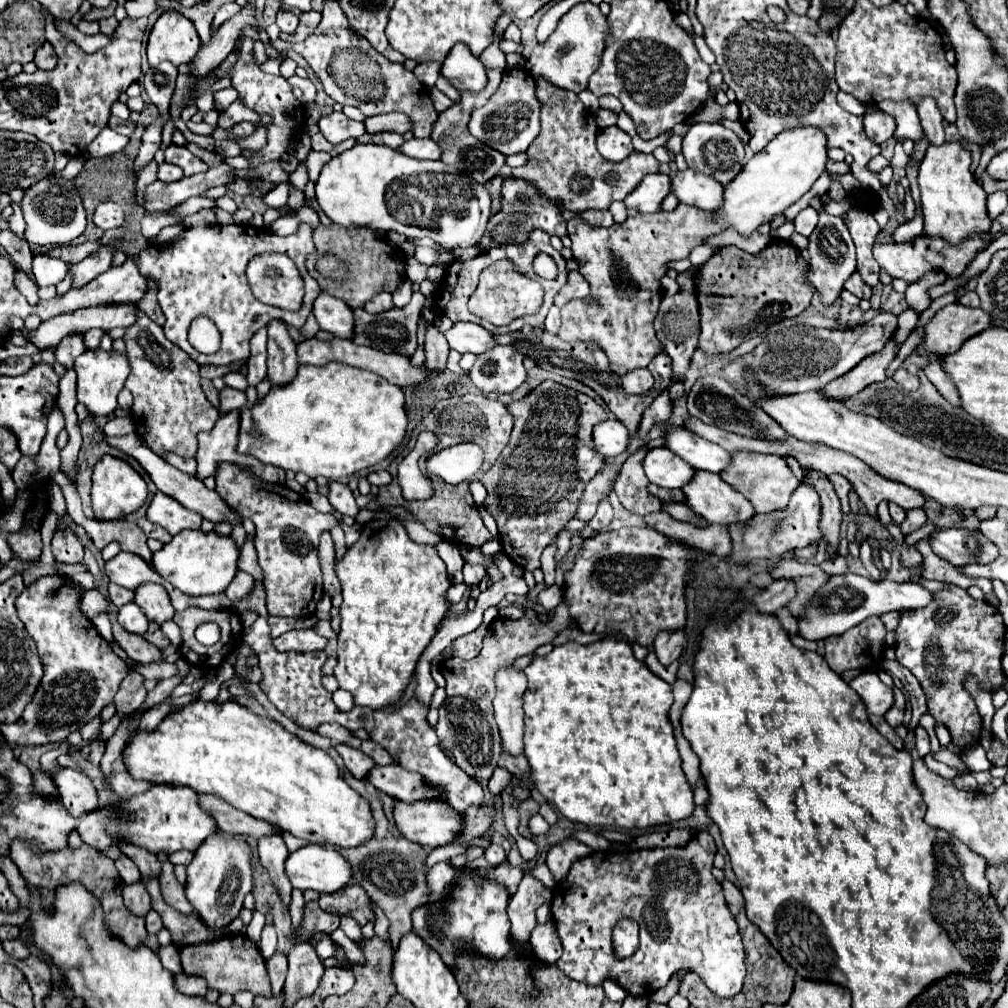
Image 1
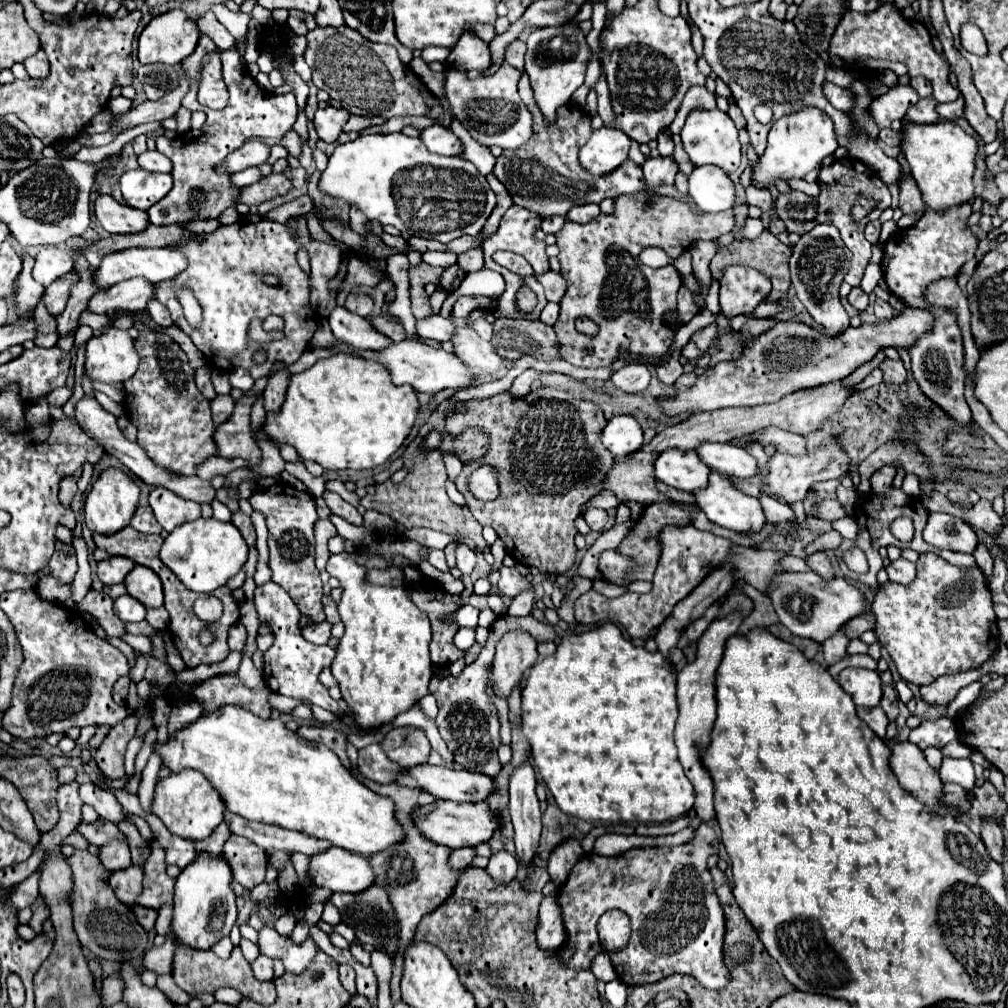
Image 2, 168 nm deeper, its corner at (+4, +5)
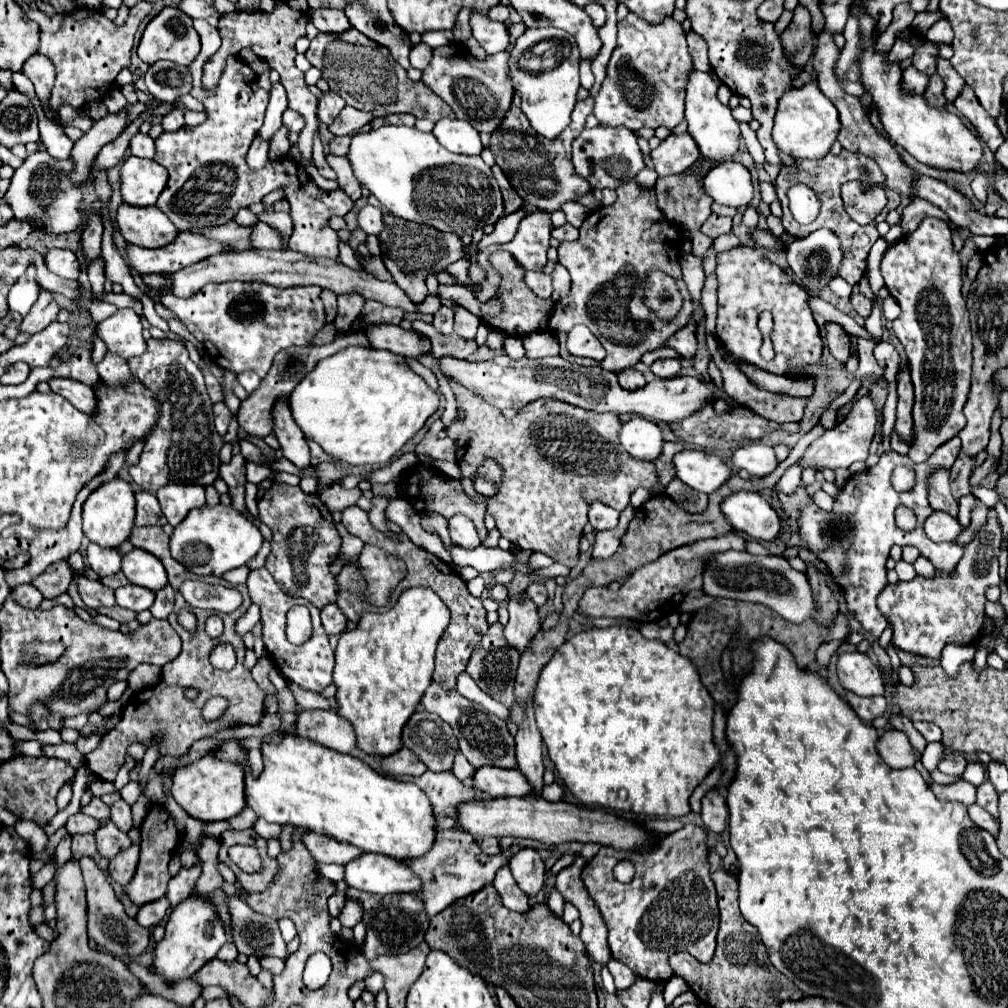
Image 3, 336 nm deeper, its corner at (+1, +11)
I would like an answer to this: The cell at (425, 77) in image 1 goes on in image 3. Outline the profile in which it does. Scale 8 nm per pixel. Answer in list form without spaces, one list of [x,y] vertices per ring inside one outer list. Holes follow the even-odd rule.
[[[432,30],[432,32],[424,32],[422,34],[422,42],[428,44],[430,48],[436,48],[436,46],[446,46],[454,40],[452,32],[450,30]]]

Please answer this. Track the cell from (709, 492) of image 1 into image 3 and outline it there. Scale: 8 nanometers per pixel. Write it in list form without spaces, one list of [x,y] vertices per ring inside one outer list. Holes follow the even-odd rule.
[[[736,492],[722,502],[728,522],[758,542],[774,542],[780,534],[780,518],[758,492]]]

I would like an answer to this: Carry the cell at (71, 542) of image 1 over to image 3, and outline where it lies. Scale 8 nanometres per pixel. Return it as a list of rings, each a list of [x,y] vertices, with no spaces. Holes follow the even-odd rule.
[[[66,560],[54,562],[50,564],[34,582],[32,586],[36,586],[44,598],[56,598],[60,594],[64,594],[68,590],[72,582],[72,572],[66,564]]]

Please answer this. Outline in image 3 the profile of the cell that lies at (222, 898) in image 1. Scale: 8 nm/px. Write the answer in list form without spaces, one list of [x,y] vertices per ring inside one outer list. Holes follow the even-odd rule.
[[[188,896],[184,902],[180,902],[174,908],[174,912],[168,918],[164,938],[154,946],[154,956],[152,956],[154,974],[158,974],[168,984],[190,978],[208,960],[214,960],[216,952],[224,944],[226,944],[224,926],[220,922],[220,918],[216,916],[214,906],[200,896]]]

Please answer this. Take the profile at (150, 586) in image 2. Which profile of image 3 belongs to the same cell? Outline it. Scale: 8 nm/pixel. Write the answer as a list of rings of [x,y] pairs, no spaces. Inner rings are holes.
[[[132,548],[128,554],[122,554],[122,572],[132,584],[144,586],[152,592],[158,592],[168,582],[162,562],[140,548]]]

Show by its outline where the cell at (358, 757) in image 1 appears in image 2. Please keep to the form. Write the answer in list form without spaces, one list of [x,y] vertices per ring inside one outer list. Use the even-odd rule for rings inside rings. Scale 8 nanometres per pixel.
[[[371,744],[367,748],[361,748],[357,764],[359,764],[359,770],[365,778],[375,780],[375,782],[383,782],[383,784],[395,782],[403,770],[401,766],[397,766],[395,762],[391,762],[385,756],[385,752],[379,748],[379,744]]]

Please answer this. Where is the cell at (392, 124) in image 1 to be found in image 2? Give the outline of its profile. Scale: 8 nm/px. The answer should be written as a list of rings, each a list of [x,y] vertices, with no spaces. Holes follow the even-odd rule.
[[[351,116],[349,122],[343,126],[345,132],[361,132],[369,126],[375,126],[375,124],[381,124],[385,122],[385,118],[379,118],[379,116]]]

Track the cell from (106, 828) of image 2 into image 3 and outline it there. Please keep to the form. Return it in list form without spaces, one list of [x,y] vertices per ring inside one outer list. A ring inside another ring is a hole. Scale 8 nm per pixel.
[[[78,812],[78,814],[74,814],[74,816],[70,816],[68,818],[68,822],[66,822],[66,830],[68,830],[68,834],[72,836],[72,834],[86,834],[86,832],[96,832],[96,828],[100,826],[100,822],[96,820],[96,818],[92,818],[92,816],[88,816],[88,814],[82,814],[82,812]]]

